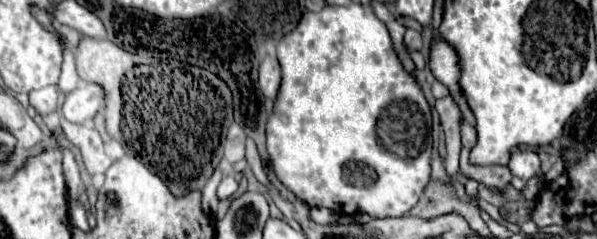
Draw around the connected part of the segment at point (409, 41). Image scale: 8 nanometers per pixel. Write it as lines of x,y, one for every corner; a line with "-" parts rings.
407,28
405,30
405,44
409,50
421,50
421,32

